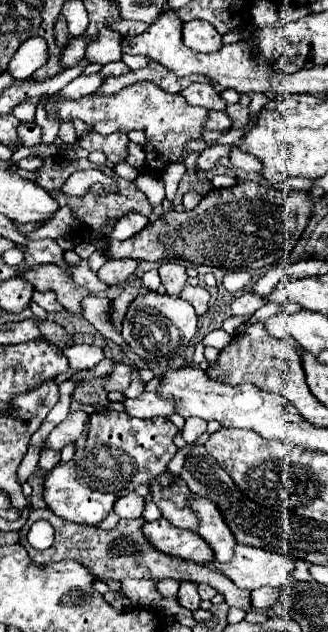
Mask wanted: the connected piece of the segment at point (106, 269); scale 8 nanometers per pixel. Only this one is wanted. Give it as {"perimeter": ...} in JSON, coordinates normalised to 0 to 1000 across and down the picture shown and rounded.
{"perimeter":[[[372,408],[372,411],[329,411],[305,427],[299,427],[299,440],[311,446],[323,446],[329,453],[348,449],[372,449],[384,443],[402,440],[409,427],[421,424],[421,415],[402,408]]]}

